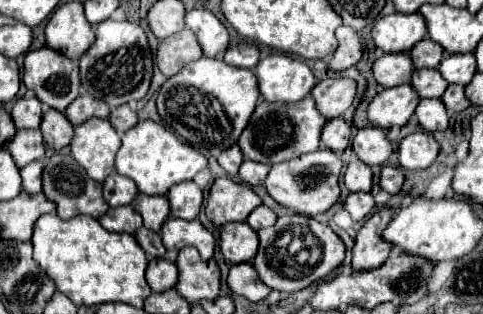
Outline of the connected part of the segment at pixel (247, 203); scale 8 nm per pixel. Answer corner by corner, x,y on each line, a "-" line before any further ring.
217,178
209,190
205,214
217,226
227,222
245,222
259,204
261,198
249,186
231,178

